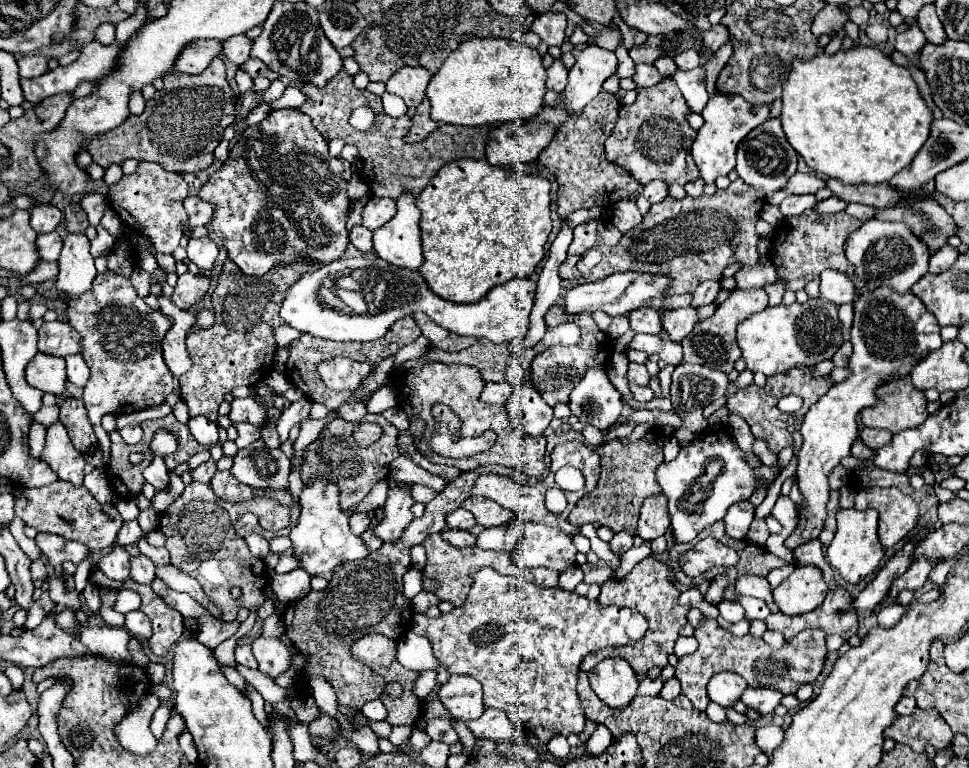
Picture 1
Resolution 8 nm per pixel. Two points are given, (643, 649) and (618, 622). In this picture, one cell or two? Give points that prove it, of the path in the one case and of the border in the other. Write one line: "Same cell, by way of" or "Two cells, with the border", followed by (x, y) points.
Two cells, with the border (604, 648), (627, 646), (641, 640), (646, 630), (648, 630), (648, 621), (640, 612), (635, 611), (633, 608), (614, 605), (603, 607), (599, 603)

